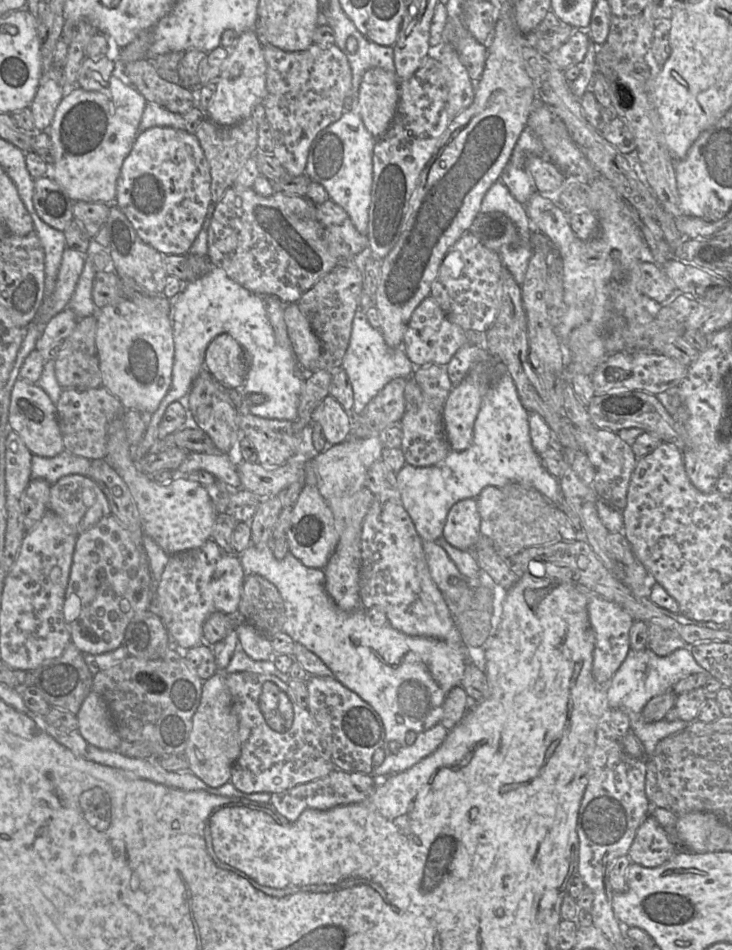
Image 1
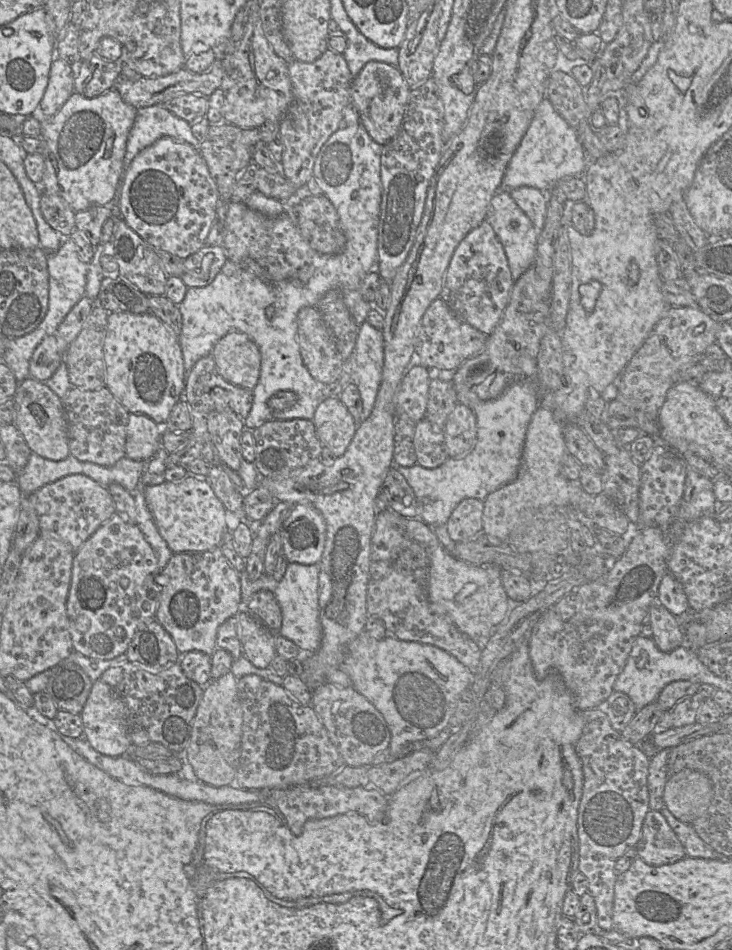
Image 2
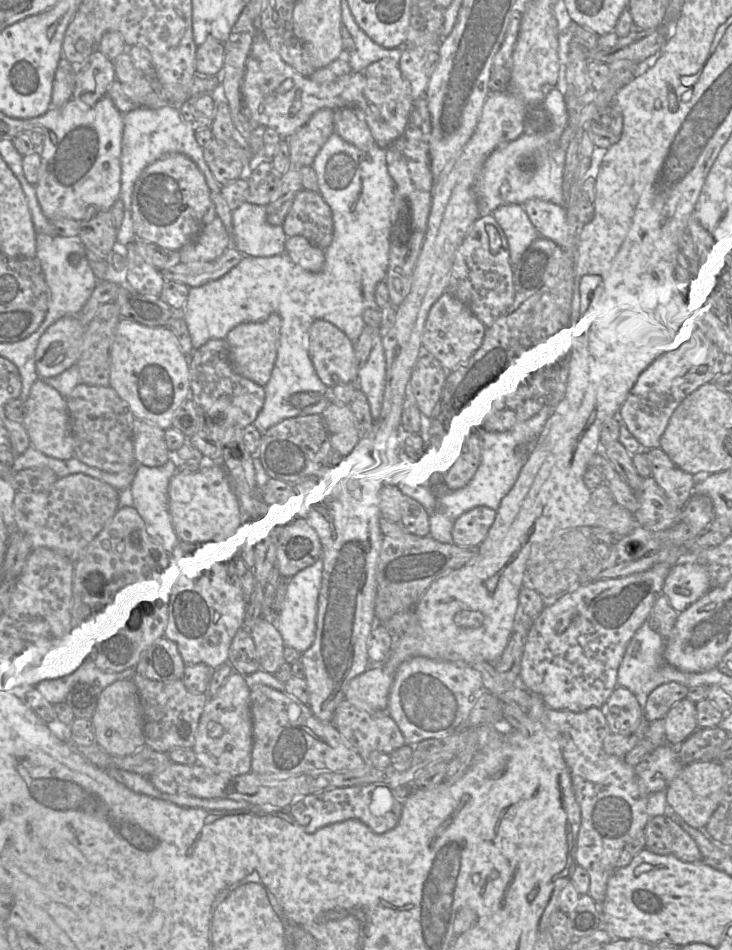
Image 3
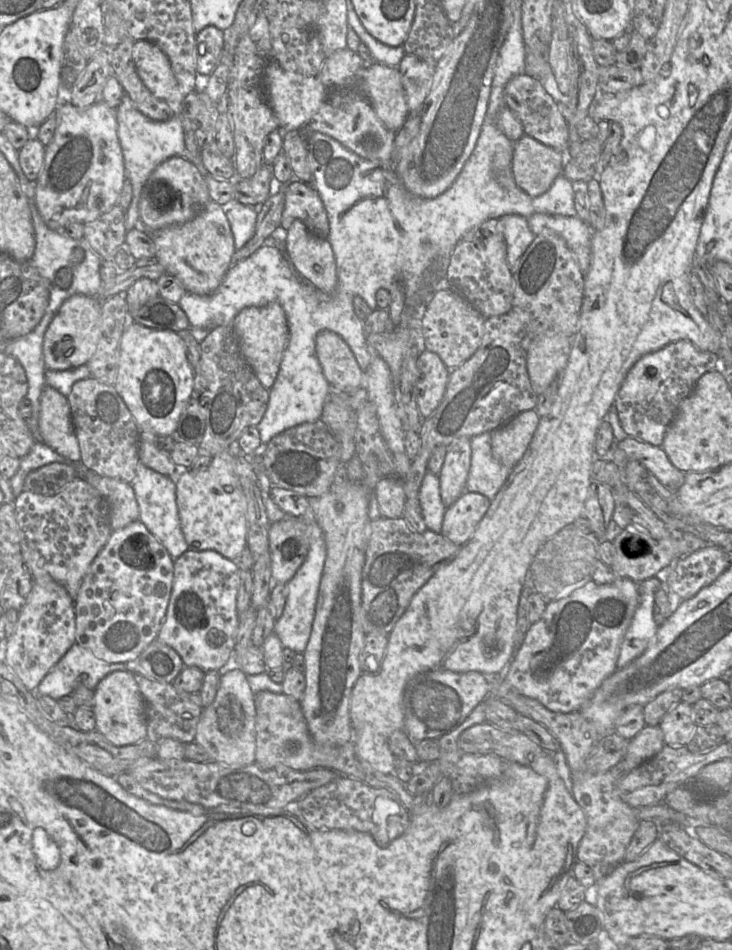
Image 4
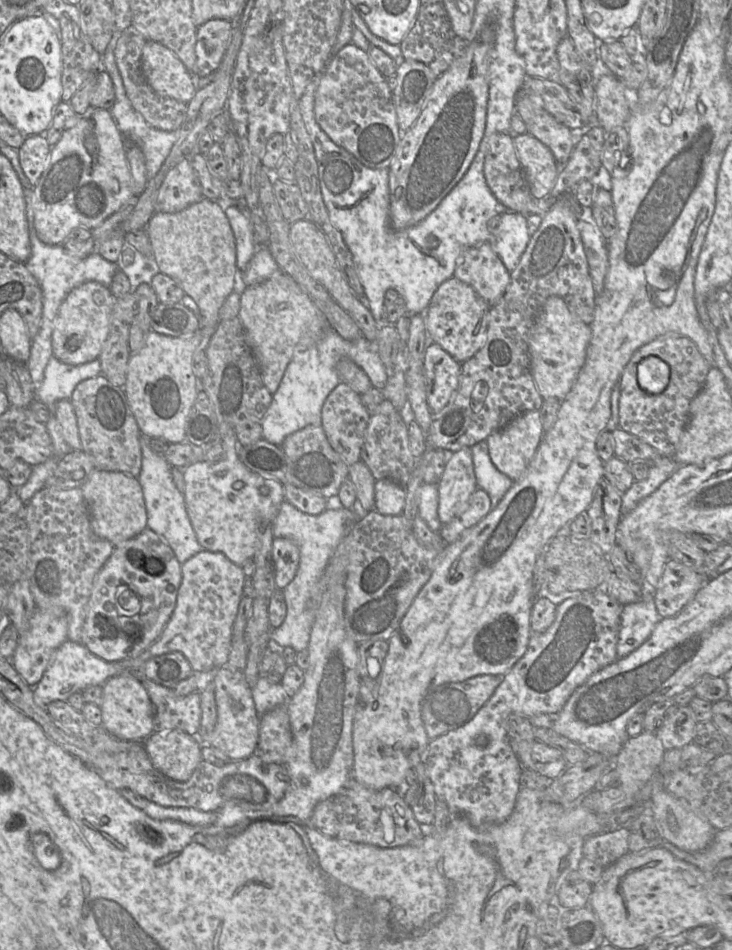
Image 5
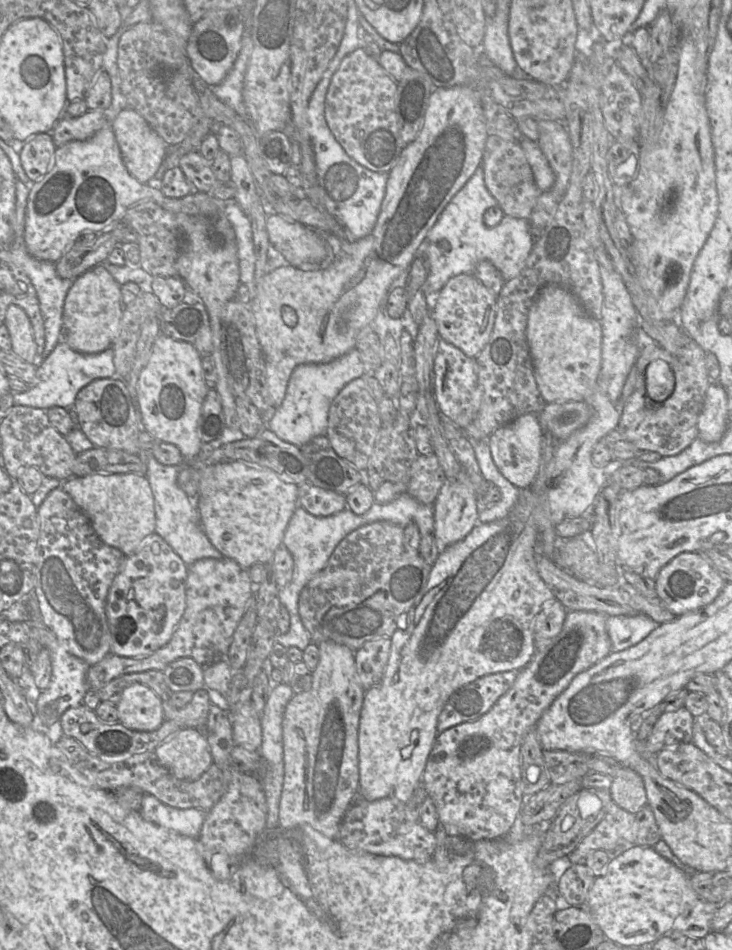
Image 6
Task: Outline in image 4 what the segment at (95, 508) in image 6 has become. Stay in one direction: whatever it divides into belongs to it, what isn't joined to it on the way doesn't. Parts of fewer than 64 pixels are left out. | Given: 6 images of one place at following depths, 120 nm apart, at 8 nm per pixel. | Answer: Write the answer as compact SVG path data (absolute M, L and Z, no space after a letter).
M83 467L82 478L102 495L108 504L112 530L119 530L139 520L139 507L131 483L100 476Z

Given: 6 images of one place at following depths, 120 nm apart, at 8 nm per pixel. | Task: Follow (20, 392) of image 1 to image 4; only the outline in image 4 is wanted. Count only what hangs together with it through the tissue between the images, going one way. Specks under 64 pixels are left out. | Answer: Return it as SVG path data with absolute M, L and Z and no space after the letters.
M45 385L40 396L41 441L72 463L81 463L78 439L67 397Z

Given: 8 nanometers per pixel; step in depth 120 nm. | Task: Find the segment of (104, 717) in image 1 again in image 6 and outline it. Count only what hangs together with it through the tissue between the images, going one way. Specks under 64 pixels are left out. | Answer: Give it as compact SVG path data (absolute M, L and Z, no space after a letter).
M140 683L126 687L116 707L119 723L131 730L153 731L164 722L162 700Z

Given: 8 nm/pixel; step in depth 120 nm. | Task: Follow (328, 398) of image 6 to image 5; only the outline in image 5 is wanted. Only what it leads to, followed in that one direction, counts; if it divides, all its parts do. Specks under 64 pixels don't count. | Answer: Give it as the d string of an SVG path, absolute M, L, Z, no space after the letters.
M330 327L316 343L298 344L295 347L293 356L287 365L279 387L276 392L272 394L272 402L261 420L263 439L272 444L281 445L288 435L309 425L321 425L323 404L328 395L341 383L337 371L337 363L341 358L348 358L355 362L367 374L372 386L381 390L384 398L389 400L395 409L401 412L402 407L405 405L405 401L408 401L405 374L401 369L394 366L392 373L387 376L385 366L373 344L368 342L364 337L355 340L346 340Z

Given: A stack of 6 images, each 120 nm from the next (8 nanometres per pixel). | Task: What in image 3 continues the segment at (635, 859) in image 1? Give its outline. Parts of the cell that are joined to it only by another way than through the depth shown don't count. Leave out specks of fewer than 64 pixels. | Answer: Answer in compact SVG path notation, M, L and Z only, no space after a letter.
M666 815L650 817L645 829L645 848L659 855L674 855L685 862L701 862L694 839Z

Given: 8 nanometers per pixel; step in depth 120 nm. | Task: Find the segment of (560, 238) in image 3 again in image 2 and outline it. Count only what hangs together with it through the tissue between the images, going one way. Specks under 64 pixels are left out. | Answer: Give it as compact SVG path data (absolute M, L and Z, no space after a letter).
M523 186L512 190L510 194L517 205L530 218L534 226L538 230L542 230L548 208L548 192Z

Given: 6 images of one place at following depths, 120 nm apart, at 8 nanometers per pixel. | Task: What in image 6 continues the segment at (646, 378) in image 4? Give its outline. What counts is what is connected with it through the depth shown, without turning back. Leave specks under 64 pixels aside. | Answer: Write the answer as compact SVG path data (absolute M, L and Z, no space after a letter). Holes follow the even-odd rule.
M683 329L681 350L671 354L654 341L644 341L634 366L637 379L632 394L621 403L617 429L631 441L639 451L652 451L663 457L675 456L689 447L698 437L698 418L704 405L707 389L712 382L706 368L706 352ZM655 360L665 360L675 372L675 388L663 402L653 401L645 386L645 369Z

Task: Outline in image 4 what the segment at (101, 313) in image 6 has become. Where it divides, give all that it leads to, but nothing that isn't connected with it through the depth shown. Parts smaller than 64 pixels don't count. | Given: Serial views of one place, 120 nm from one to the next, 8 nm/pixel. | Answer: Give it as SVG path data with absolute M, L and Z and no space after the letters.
M75 294L65 300L44 334L43 355L47 369L70 370L87 364L101 335L101 307L99 297Z

